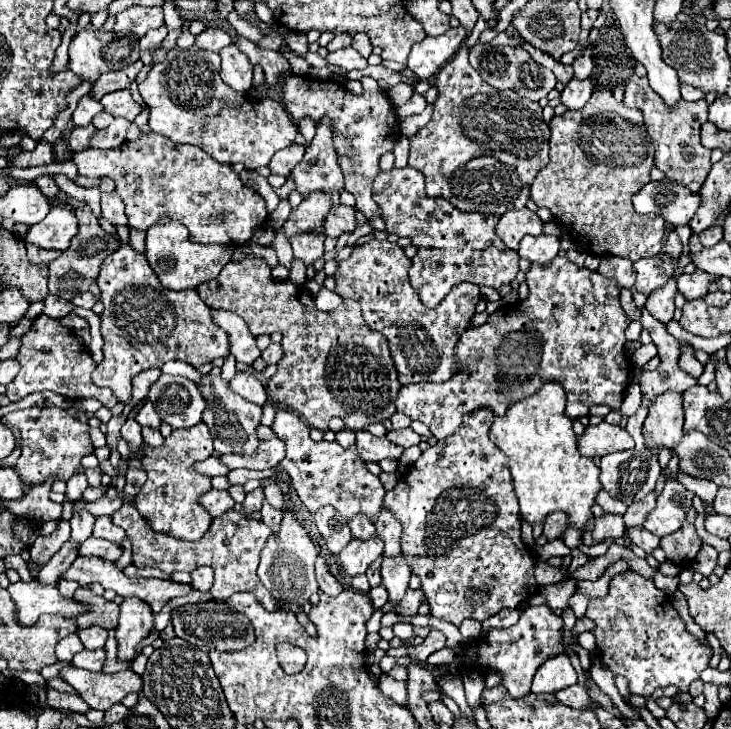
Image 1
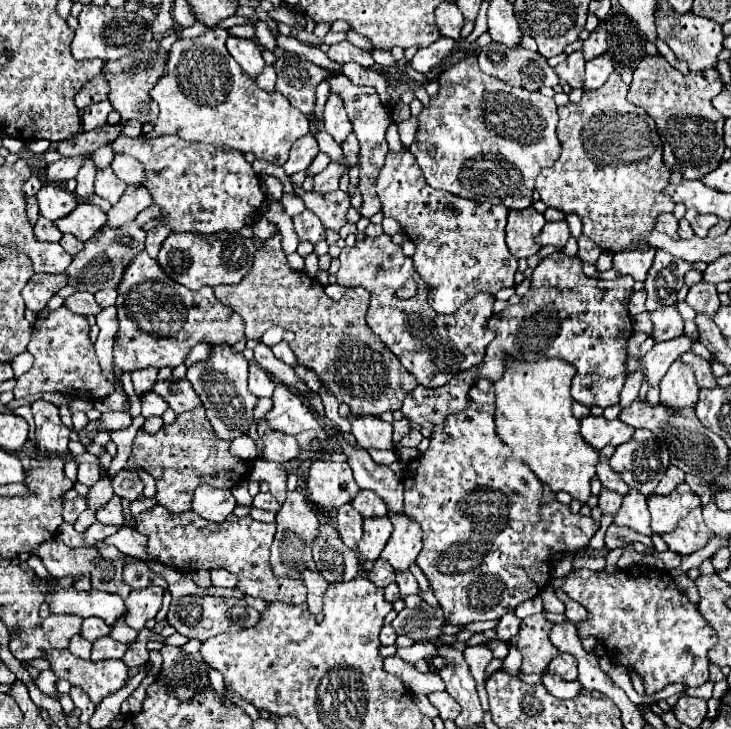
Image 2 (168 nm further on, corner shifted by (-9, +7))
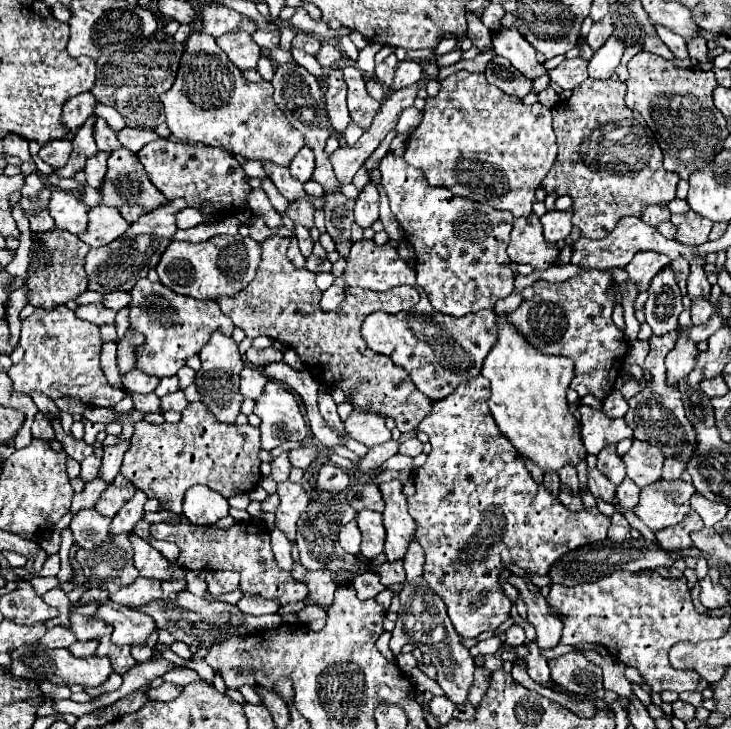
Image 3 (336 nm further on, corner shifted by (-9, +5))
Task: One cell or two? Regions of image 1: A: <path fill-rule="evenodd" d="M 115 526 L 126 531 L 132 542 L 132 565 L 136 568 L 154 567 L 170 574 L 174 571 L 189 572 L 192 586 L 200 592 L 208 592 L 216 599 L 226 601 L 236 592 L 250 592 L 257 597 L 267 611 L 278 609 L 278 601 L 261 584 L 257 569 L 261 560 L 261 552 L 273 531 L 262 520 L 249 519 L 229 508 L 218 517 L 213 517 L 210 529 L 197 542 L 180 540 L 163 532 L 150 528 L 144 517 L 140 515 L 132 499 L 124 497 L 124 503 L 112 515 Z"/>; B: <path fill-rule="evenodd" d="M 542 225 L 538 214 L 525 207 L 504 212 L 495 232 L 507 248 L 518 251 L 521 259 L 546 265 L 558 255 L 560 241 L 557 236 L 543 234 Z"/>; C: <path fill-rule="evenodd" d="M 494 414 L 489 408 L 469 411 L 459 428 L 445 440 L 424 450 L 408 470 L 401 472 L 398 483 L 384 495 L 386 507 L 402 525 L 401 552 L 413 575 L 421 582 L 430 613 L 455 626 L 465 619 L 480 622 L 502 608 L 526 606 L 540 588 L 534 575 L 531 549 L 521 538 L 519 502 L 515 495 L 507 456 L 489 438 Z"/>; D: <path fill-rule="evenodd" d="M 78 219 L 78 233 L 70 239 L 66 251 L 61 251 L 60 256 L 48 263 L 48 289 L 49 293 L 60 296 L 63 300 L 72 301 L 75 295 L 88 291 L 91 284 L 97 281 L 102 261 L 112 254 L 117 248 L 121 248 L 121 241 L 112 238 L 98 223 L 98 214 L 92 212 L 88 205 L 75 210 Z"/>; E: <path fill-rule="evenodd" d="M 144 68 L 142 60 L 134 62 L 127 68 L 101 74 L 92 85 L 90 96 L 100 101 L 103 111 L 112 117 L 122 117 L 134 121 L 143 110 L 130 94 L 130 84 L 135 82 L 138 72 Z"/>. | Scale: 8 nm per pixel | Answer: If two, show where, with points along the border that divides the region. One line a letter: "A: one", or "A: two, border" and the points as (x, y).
A: two, border (190, 573), (197, 566), (208, 565), (212, 569), (212, 584), (209, 590)
B: two, border (542, 234), (527, 234), (519, 242), (517, 250)
C: one
D: one
E: two, border (127, 89), (110, 91), (98, 100)

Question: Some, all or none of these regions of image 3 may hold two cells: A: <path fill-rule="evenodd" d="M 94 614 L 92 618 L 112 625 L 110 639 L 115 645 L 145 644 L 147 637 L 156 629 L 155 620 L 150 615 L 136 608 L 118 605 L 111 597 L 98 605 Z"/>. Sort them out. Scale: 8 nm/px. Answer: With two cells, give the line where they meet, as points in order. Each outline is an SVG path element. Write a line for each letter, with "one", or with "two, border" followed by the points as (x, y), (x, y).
A: one

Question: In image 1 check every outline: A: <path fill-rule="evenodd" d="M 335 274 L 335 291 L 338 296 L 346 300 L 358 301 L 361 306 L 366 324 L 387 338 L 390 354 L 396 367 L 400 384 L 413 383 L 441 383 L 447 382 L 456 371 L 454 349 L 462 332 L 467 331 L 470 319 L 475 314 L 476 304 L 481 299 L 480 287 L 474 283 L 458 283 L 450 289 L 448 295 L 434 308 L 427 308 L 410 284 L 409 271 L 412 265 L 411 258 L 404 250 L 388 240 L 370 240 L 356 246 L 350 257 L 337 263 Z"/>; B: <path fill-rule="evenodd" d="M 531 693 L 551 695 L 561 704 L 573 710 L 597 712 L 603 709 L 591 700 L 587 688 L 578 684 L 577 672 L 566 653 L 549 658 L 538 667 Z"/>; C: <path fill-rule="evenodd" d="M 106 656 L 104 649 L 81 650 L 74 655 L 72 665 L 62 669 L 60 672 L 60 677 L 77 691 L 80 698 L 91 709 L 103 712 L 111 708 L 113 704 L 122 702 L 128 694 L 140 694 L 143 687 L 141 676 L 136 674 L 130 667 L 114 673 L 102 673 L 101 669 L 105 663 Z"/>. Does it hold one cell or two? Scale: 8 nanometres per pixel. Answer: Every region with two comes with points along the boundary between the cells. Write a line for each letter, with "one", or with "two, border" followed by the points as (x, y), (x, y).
A: one
B: two, border (577, 683), (558, 689), (550, 694)
C: two, border (72, 665), (91, 671), (100, 671)

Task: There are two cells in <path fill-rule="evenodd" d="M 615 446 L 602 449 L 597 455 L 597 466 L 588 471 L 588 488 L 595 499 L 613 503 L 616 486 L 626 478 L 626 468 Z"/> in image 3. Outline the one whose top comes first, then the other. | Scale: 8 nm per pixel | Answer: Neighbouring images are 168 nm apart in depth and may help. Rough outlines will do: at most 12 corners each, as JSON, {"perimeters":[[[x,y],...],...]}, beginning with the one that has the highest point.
{"perimeters":[[[615,448],[598,453],[596,469],[613,485],[626,478],[626,468]],[[596,468],[588,471],[595,499],[613,503],[616,486]]]}

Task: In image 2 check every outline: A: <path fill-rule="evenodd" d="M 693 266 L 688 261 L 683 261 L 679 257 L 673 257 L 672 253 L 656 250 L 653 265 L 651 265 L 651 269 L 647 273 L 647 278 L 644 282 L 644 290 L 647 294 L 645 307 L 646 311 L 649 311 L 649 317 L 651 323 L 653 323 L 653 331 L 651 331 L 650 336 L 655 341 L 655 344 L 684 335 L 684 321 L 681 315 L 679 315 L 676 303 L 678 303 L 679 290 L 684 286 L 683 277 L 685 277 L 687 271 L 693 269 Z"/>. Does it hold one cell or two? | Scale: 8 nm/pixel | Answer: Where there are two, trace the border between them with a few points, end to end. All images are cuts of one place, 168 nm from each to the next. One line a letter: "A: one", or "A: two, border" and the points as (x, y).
A: two, border (675, 305), (663, 305), (649, 313)

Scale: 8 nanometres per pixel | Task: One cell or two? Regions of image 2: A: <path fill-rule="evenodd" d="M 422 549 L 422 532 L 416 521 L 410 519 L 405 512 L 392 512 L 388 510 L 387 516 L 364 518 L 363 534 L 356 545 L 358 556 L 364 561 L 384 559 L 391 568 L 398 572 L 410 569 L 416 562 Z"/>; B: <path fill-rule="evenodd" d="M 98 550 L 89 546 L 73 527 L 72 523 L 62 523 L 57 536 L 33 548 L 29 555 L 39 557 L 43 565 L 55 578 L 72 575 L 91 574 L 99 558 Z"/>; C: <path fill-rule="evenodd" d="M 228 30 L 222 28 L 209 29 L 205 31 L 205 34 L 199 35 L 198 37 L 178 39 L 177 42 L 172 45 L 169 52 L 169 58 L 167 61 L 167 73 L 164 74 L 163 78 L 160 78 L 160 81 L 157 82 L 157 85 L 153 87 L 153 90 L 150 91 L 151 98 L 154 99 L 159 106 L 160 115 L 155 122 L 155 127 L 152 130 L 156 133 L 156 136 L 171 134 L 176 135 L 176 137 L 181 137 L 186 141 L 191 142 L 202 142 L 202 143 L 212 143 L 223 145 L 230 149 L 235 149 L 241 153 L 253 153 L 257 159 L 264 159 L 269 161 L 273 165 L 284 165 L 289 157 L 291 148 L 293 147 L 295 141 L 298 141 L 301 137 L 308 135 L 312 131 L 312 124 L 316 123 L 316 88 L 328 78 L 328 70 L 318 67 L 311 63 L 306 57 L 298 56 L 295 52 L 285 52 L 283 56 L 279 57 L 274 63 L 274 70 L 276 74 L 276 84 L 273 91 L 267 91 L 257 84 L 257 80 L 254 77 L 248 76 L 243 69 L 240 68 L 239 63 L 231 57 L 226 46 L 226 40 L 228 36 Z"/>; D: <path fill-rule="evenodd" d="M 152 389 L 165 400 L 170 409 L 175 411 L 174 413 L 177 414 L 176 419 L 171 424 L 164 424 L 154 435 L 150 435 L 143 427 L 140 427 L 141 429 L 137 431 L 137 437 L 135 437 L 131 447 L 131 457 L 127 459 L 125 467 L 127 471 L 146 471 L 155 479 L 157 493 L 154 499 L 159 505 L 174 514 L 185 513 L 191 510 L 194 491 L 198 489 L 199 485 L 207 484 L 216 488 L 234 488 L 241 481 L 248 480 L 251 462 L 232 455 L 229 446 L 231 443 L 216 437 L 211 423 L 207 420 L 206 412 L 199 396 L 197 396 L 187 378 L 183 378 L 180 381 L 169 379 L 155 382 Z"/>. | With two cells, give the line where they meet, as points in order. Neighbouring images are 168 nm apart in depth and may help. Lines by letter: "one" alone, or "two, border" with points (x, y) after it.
A: two, border (388, 516), (392, 530), (390, 537), (380, 551), (380, 558)
B: two, border (57, 536), (72, 548), (90, 547)
C: two, border (274, 90), (280, 92), (290, 104), (298, 108), (312, 123)
D: two, border (201, 405), (199, 404), (191, 410), (177, 414)

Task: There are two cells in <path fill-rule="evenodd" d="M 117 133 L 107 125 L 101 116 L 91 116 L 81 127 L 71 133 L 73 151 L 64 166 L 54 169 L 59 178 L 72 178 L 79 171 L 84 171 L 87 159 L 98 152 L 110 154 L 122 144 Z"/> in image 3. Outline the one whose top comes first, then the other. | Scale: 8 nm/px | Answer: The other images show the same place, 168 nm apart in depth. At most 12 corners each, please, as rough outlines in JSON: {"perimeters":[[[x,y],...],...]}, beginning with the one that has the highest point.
{"perimeters":[[[96,116],[71,133],[73,151],[59,178],[84,171],[87,159],[98,153],[93,138]],[[97,116],[93,138],[98,152],[110,154],[122,144],[117,133]]]}

